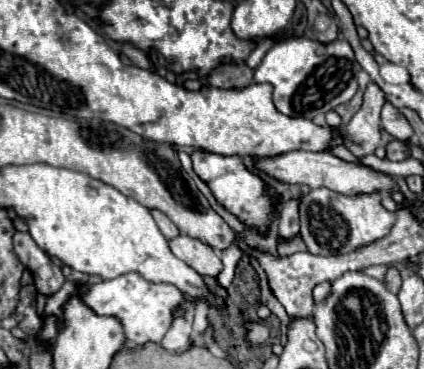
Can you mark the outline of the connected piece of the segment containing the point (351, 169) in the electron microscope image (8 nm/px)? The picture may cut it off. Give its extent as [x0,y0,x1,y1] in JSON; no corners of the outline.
[258,151,408,207]

